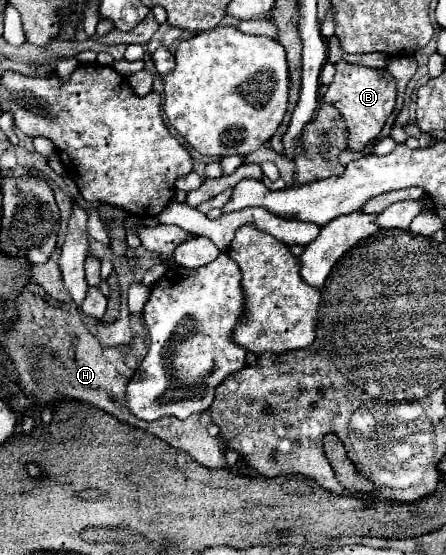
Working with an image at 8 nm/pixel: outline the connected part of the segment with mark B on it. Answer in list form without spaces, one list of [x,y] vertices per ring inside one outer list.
[[[344,59],[338,61],[334,67],[336,67],[336,75],[324,95],[324,101],[334,105],[346,121],[346,129],[348,129],[348,147],[346,149],[362,151],[368,143],[372,143],[380,137],[380,131],[382,131],[386,119],[394,111],[396,79],[388,73],[388,69],[382,69],[382,71],[370,69],[364,65],[348,63]]]

